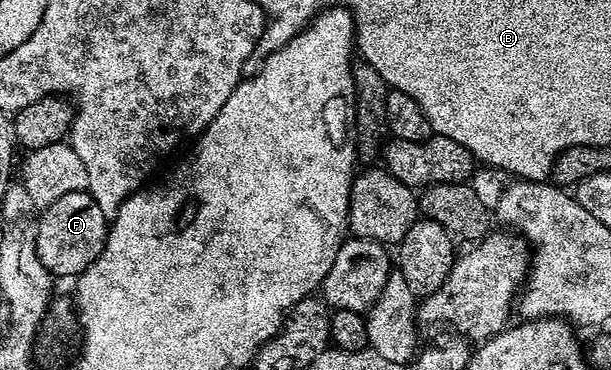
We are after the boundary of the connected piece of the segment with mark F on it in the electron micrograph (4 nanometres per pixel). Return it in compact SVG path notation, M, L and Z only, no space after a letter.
M69 192L69 196L61 196L61 200L38 215L35 228L37 256L41 256L41 264L45 264L45 268L56 279L74 279L87 270L97 256L101 256L108 229L109 219L101 212L101 208L97 208L97 200L93 200L86 192Z

